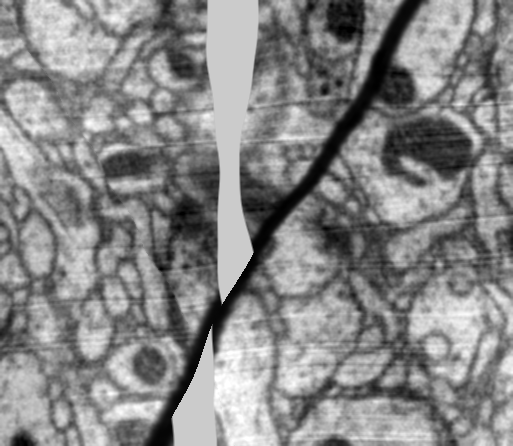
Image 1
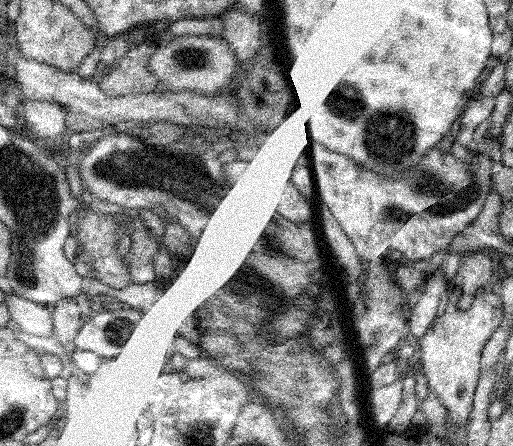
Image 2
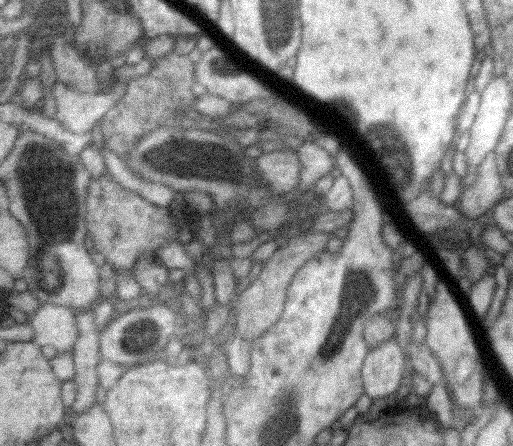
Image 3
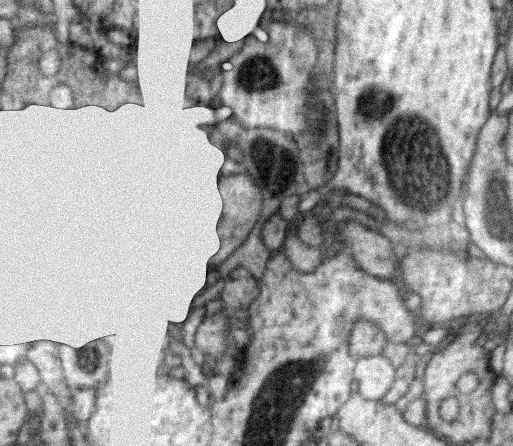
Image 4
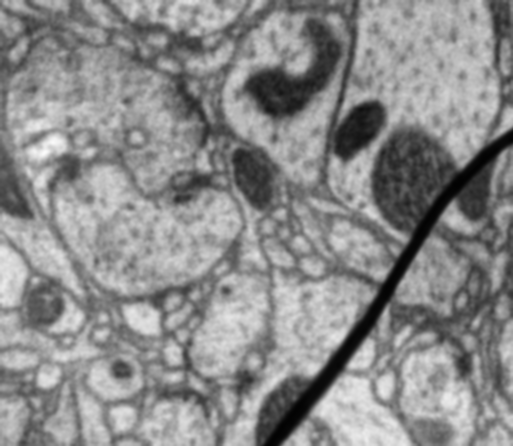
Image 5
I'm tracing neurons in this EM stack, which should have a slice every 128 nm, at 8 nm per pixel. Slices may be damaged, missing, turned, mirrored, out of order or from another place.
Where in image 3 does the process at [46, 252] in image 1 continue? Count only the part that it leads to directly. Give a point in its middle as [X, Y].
[12, 242]

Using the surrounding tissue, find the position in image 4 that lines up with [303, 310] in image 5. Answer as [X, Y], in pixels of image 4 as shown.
[284, 303]

